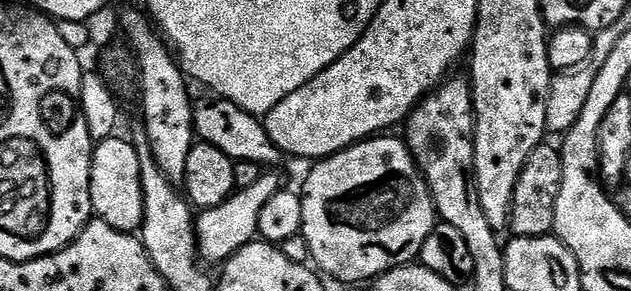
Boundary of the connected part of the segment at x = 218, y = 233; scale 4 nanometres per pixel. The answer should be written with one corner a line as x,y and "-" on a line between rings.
276,172
261,173
258,184
245,190
237,189
231,198
209,210
200,210
196,218
196,245
203,261
223,264
233,258
243,246
257,237
258,212
266,205
266,200
282,188
282,182

